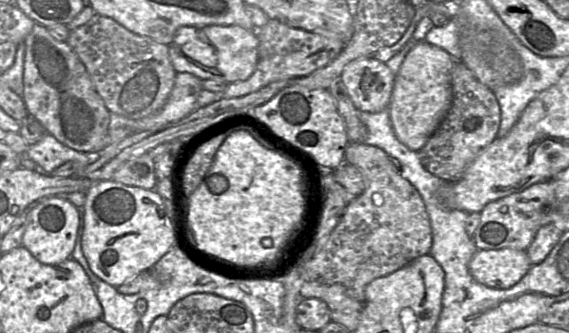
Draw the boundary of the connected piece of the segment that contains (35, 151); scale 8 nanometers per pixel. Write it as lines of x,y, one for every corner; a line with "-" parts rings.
49,133
36,144
28,147
26,156
37,164
38,170
50,174
56,168
67,162
76,162
82,167
93,164
101,153
82,153
71,149

